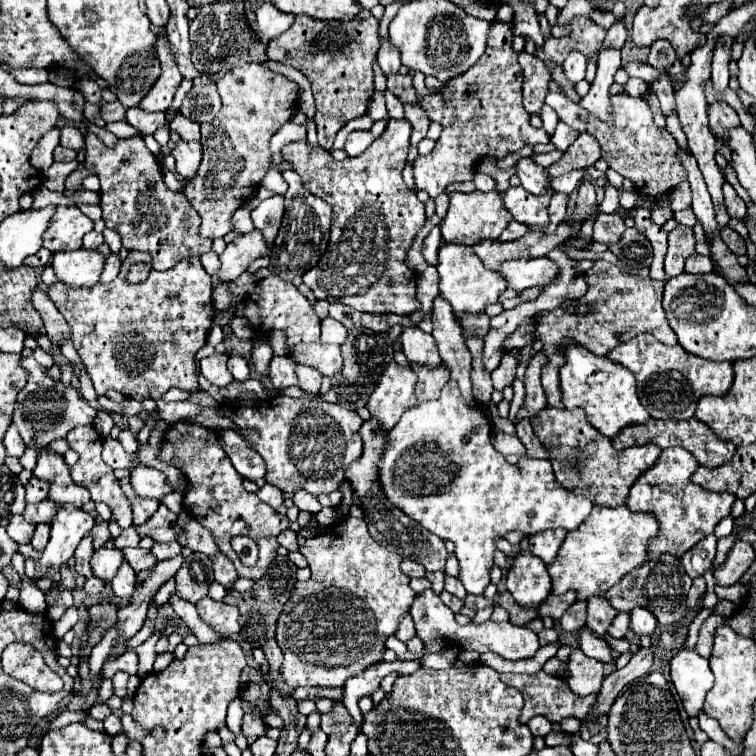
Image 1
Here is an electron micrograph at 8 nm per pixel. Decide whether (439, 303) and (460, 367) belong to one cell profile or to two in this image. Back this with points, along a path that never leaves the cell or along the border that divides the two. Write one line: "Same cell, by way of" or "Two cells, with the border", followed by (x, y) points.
Same cell, by way of (459, 358)

